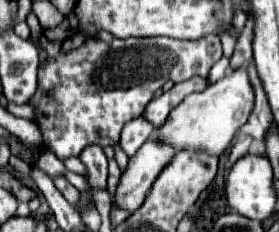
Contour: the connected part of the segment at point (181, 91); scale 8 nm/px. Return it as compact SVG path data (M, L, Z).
M190 78L190 80L186 80L186 82L178 82L178 84L174 84L172 90L164 92L162 96L152 98L142 116L144 116L150 124L154 124L156 128L160 128L160 126L166 122L168 114L170 114L186 96L190 96L190 94L194 94L194 92L202 92L204 88L206 88L206 80L204 80L204 78Z

